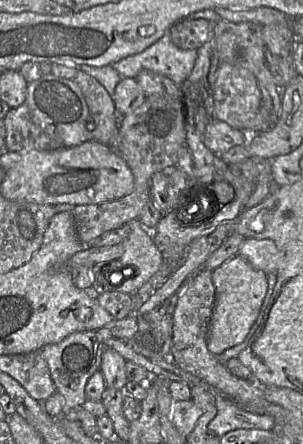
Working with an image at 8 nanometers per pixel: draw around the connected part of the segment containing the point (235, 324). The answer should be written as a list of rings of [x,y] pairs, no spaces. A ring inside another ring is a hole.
[[[239,254],[224,262],[212,272],[215,286],[215,303],[208,327],[207,347],[212,354],[243,343],[254,334],[257,320],[268,292],[268,274],[253,267]]]

